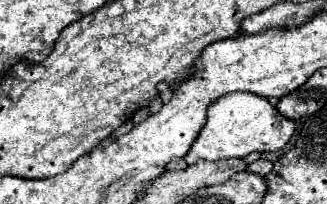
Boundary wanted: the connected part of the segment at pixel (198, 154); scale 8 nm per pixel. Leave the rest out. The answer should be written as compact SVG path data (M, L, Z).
M234 92L220 96L208 106L206 124L202 126L192 148L184 156L186 164L198 160L220 160L220 158L244 158L250 152L272 152L282 150L296 130L296 122L284 118L266 98L248 92Z

